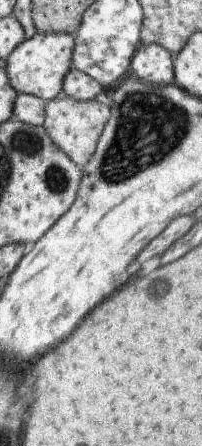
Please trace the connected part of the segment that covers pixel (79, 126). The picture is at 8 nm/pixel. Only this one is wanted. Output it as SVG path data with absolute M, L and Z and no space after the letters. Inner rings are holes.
M65 95L56 97L45 103L44 118L41 126L46 130L52 144L60 152L64 152L80 170L88 162L88 158L94 154L100 133L109 117L109 108L99 104L94 99L78 101Z

